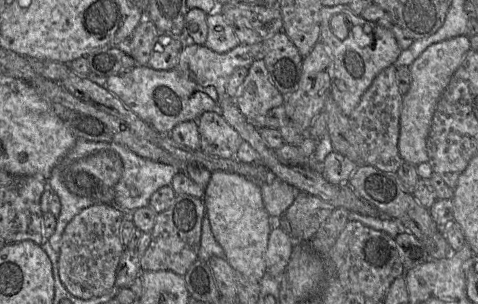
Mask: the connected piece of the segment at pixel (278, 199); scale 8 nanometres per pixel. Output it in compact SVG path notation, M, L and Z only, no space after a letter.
M278 178L259 185L264 207L271 218L283 216L299 193L297 188Z

